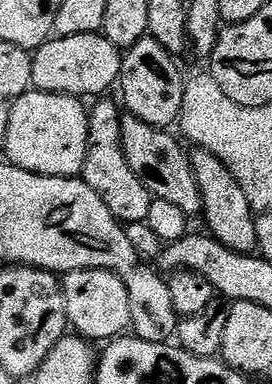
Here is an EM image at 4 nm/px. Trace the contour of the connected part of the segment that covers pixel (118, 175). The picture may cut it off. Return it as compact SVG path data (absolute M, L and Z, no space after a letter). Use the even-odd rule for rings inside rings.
M101 98L96 101L94 108L88 109L89 113L89 149L87 158L83 162L83 170L80 179L84 180L99 198L103 198L103 206L111 210L114 218L122 224L143 224L147 213L151 211L151 202L154 197L139 182L139 174L127 166L127 154L123 154L123 142L121 141L121 117L123 108L116 99Z

